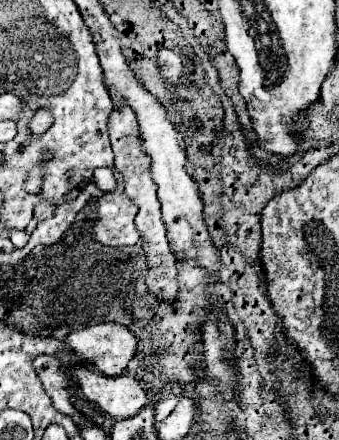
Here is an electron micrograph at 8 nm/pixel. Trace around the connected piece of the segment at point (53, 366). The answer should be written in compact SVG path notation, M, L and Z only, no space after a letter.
M40 354L32 360L32 366L40 376L44 390L52 398L56 410L60 410L62 414L78 414L78 410L72 406L72 402L66 396L66 388L70 386L70 380L60 370L60 360L48 354Z

